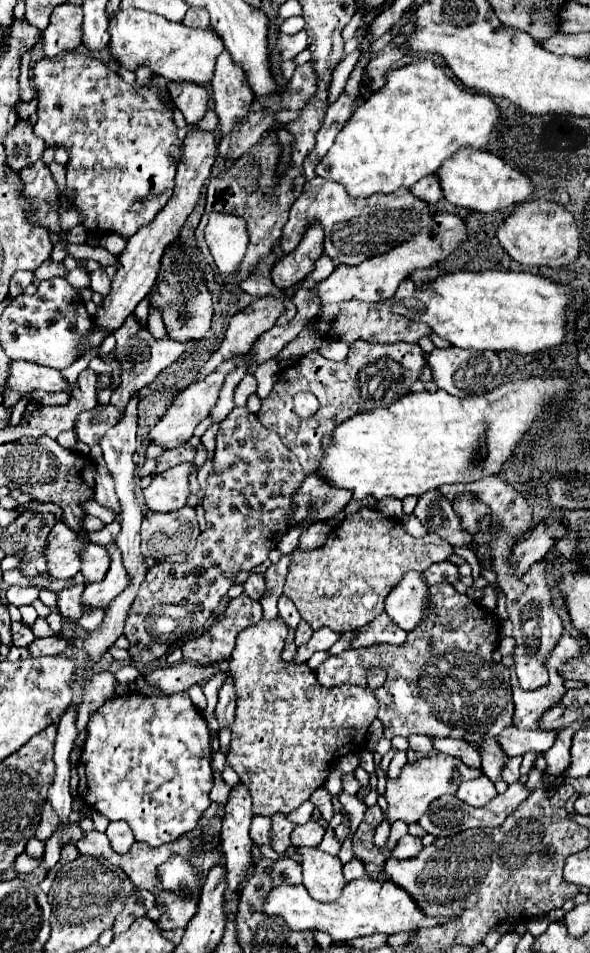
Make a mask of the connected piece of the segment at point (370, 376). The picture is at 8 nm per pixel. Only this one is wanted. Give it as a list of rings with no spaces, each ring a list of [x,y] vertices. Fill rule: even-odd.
[[[356,341],[350,347],[348,359],[342,363],[330,361],[322,357],[318,351],[312,351],[300,357],[292,367],[288,367],[288,371],[282,369],[278,373],[272,393],[262,401],[258,419],[264,427],[280,435],[284,445],[288,445],[288,449],[292,449],[300,459],[304,473],[310,475],[316,471],[316,465],[320,461],[320,447],[328,443],[330,433],[336,425],[340,425],[356,413],[392,405],[400,395],[406,395],[410,391],[424,363],[426,361],[422,357],[422,349],[416,343],[380,345]],[[300,391],[314,393],[320,399],[320,409],[316,411],[316,415],[308,419],[300,419],[292,409],[292,399]]]

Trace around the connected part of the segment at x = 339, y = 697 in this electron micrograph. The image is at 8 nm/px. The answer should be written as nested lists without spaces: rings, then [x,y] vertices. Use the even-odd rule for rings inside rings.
[[[280,617],[274,621],[258,621],[254,627],[240,631],[228,667],[228,675],[236,679],[236,719],[230,727],[232,739],[226,763],[238,773],[240,781],[248,787],[254,803],[254,815],[266,817],[272,817],[276,813],[288,815],[306,799],[310,799],[310,795],[318,787],[324,785],[332,761],[348,753],[366,751],[366,731],[376,719],[378,711],[378,701],[374,699],[372,689],[356,685],[338,685],[328,689],[316,681],[314,671],[306,663],[284,663],[280,655],[286,637],[288,625]]]

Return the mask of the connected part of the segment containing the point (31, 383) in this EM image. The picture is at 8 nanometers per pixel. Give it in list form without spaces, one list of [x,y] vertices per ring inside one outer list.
[[[10,361],[6,387],[18,391],[20,395],[26,395],[32,391],[64,391],[68,383],[64,381],[58,369],[44,369],[28,361]]]

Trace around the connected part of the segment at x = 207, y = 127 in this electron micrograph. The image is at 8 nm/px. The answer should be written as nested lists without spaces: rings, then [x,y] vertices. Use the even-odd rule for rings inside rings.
[[[209,105],[206,110],[205,116],[198,123],[198,128],[205,131],[213,131],[216,128],[217,123],[218,123],[217,116],[213,111],[212,105]]]

